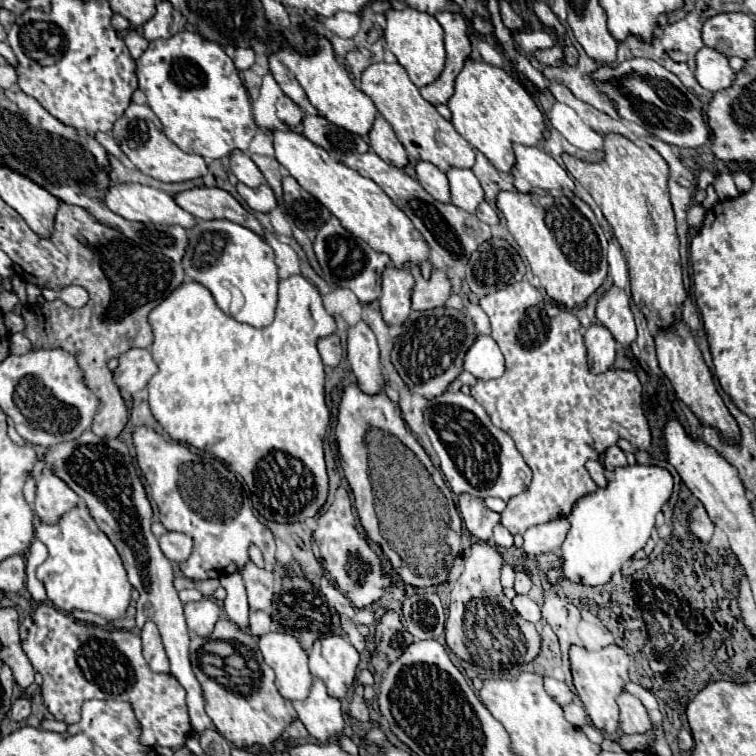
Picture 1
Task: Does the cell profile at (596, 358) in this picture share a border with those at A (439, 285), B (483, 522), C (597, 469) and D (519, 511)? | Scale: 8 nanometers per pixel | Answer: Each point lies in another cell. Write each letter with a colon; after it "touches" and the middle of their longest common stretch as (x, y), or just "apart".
A: apart
B: apart
C: apart
D: touches (587, 357)

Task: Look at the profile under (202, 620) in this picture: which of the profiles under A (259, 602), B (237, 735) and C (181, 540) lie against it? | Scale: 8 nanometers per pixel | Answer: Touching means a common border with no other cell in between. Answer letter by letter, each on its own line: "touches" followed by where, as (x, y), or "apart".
A: apart
B: touches (212, 630)
C: apart

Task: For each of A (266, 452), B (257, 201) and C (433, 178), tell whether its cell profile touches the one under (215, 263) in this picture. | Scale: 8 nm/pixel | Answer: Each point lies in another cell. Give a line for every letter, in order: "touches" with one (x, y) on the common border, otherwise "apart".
A: touches (230, 314)
B: apart
C: apart

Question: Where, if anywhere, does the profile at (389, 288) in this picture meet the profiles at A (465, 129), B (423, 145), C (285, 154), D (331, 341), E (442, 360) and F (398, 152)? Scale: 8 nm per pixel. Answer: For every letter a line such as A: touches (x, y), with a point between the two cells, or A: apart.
A: apart
B: apart
C: touches (399, 267)
D: apart
E: touches (406, 318)
F: apart

